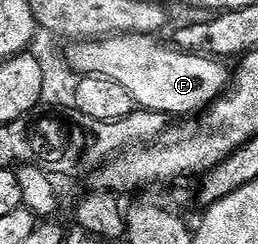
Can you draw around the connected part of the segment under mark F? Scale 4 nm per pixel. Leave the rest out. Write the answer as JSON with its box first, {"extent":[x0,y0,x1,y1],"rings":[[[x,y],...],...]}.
{"extent":[67,34,229,116],"rings":[[[113,34],[95,42],[77,42],[67,47],[68,66],[80,76],[100,74],[118,80],[118,84],[130,92],[139,109],[169,116],[199,115],[228,89],[229,67],[227,70],[223,61],[211,56],[189,54],[187,50],[178,50],[171,45],[163,46],[160,40],[150,34]]]}

